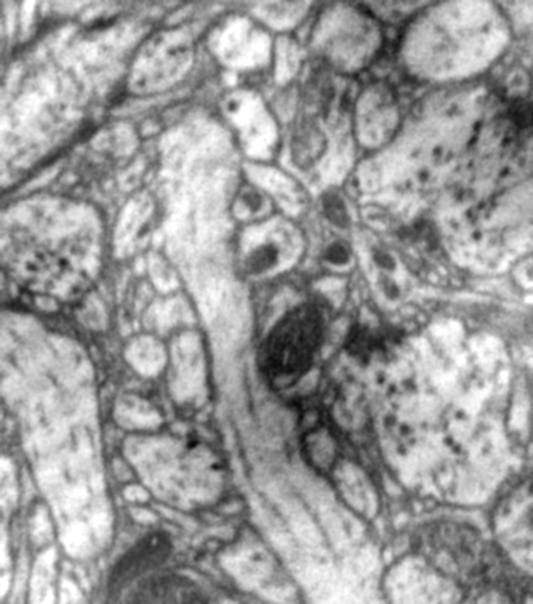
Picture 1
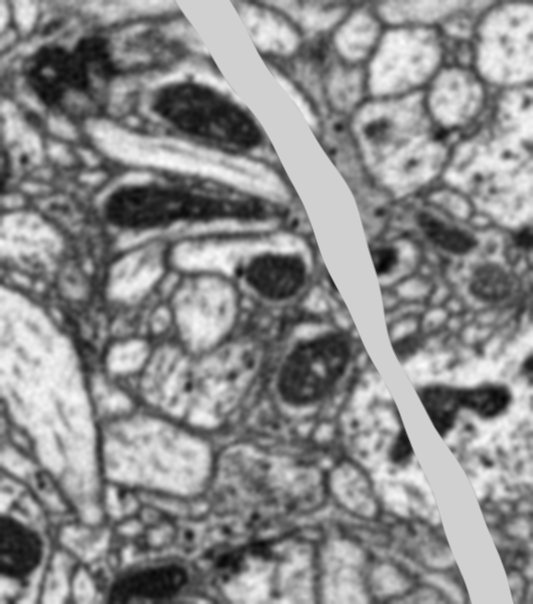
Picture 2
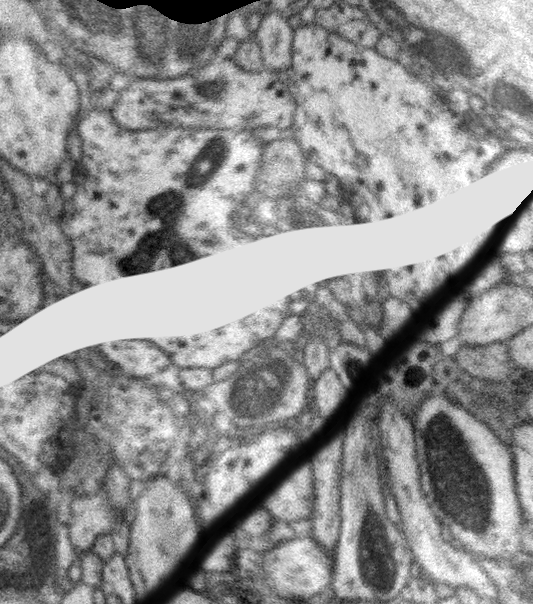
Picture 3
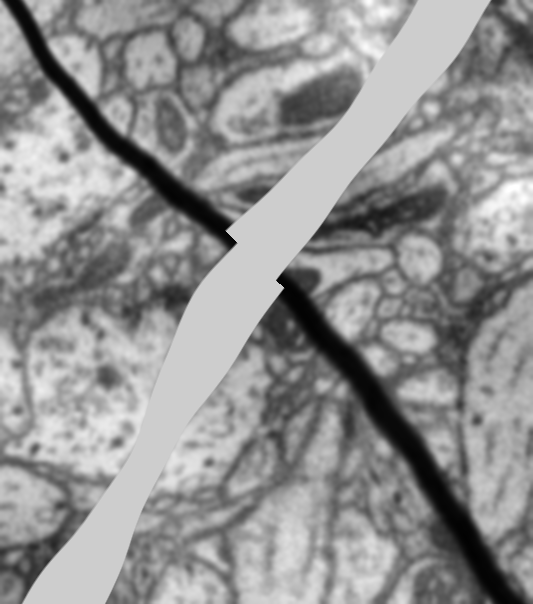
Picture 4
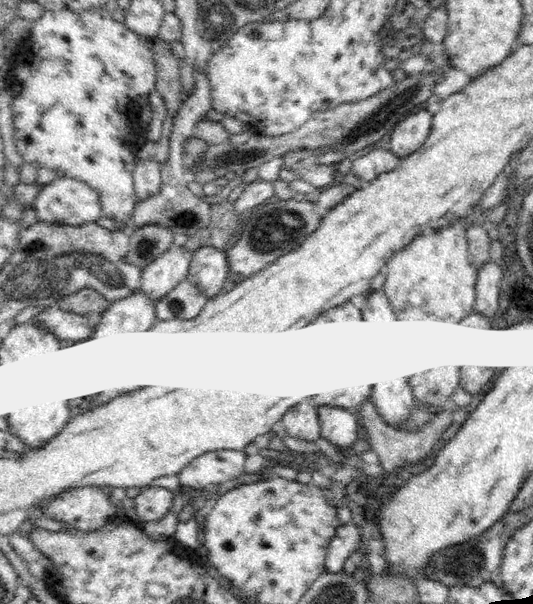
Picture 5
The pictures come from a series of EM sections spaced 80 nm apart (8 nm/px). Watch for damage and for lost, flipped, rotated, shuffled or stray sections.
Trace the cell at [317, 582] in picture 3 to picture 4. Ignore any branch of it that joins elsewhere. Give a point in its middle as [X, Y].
[419, 260]

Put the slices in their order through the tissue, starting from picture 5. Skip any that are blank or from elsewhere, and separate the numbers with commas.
5, 1, 4, 2, 3

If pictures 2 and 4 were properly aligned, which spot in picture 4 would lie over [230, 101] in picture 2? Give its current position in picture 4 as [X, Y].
[301, 79]

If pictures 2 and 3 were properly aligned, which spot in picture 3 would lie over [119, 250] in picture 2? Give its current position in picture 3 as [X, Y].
[341, 575]

